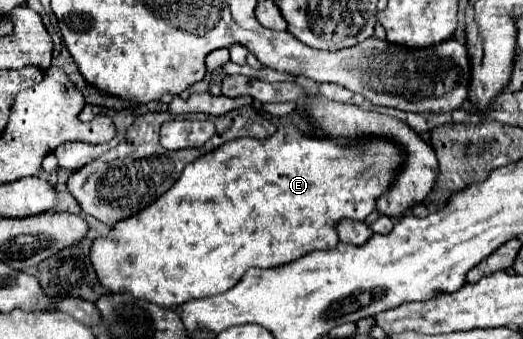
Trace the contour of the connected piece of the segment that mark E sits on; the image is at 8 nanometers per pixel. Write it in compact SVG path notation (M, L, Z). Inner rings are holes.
M284 126L278 128L276 134L272 134L266 140L258 140L258 138L240 138L240 140L230 140L228 144L222 144L220 148L208 152L208 156L200 156L198 160L194 160L192 164L188 164L188 168L184 168L180 180L164 194L160 196L160 200L156 200L156 204L150 204L148 208L144 208L144 212L138 212L136 216L130 216L128 220L120 220L120 224L112 226L110 232L106 236L100 236L92 242L90 246L90 260L92 260L92 268L96 272L98 282L112 294L118 292L128 292L132 296L138 296L140 300L148 300L150 304L156 304L160 308L168 308L168 310L176 310L178 306L182 306L188 300L194 298L206 298L206 296L214 296L214 294L222 294L226 290L230 290L244 274L248 268L276 268L282 266L286 262L298 260L300 256L312 252L312 250L328 250L334 248L338 244L338 234L336 234L336 224L342 218L350 218L350 220L364 220L370 212L374 212L376 208L376 198L386 192L390 188L390 184L394 182L400 166L404 162L404 154L402 150L384 140L384 138L374 138L370 142L366 142L364 146L338 146L332 140L320 140L320 138L308 138L302 136L296 128L292 126Z

